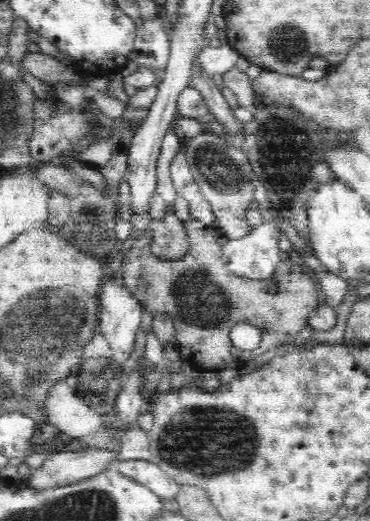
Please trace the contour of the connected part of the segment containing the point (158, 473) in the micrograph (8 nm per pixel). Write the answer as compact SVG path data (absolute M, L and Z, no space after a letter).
M128 458L119 462L118 470L126 476L145 484L162 499L172 499L180 490L181 484L168 476L159 464L145 458Z

